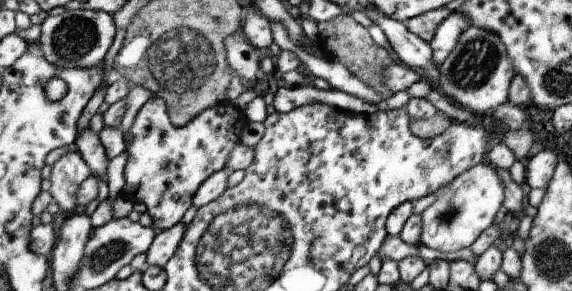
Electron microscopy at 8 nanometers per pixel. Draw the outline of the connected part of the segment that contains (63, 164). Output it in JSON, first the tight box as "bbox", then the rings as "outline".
{"bbox":[49,149,93,216],"outline":[[[79,149],[67,152],[53,164],[49,192],[69,216],[81,210],[76,197],[83,182],[91,176],[93,170]]]}

